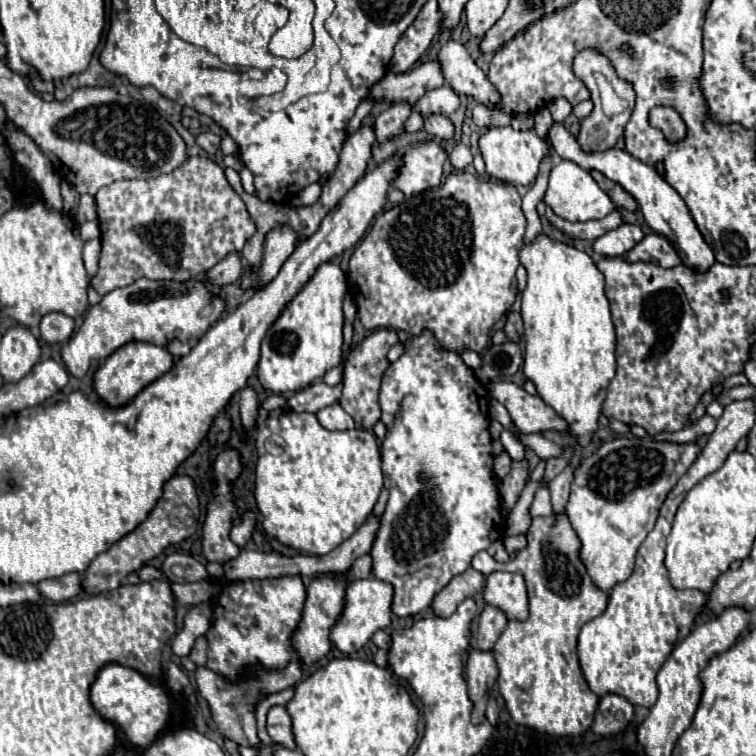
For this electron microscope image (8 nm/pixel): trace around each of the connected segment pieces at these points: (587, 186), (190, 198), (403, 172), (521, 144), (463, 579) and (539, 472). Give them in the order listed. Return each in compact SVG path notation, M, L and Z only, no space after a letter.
M560 160L556 166L552 166L544 202L554 210L554 214L558 214L560 218L564 218L568 222L600 220L616 208L612 204L612 200L608 198L608 194L594 182L590 172L582 170L580 166L576 166L574 162L568 162L568 160Z
M190 156L174 172L162 174L158 178L114 182L106 188L100 188L94 198L98 206L102 254L98 272L92 276L90 286L100 296L112 292L114 288L130 286L140 278L176 282L198 278L228 254L242 252L244 242L250 240L256 232L254 220L242 204L242 198L230 188L222 166L204 156Z
M436 142L418 144L404 154L404 166L400 168L400 174L392 186L402 190L406 196L434 188L442 180L444 162L446 152Z
M502 126L502 128L490 128L484 132L480 138L480 152L486 162L486 172L498 180L506 180L510 184L522 184L530 186L538 178L540 162L550 156L548 144L534 132L520 132L514 130L512 126Z
M474 568L454 576L432 600L432 610L440 618L450 618L464 598L474 596L484 586L484 574Z
M540 460L538 466L530 474L526 490L520 494L520 500L516 502L516 506L512 508L512 512L506 518L506 534L522 534L522 532L528 530L528 526L530 526L528 508L530 508L532 496L534 496L534 492L538 488L538 480L544 476L544 470L546 470L546 460Z

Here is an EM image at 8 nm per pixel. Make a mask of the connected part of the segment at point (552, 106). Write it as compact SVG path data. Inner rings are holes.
M556 98L556 100L552 100L548 104L548 110L550 110L550 114L552 114L554 120L562 122L572 112L572 106L570 106L570 102L566 98Z

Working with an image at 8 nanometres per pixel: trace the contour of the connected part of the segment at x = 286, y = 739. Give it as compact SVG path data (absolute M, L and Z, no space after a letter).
M274 706L268 712L268 734L274 744L280 744L288 750L296 748L294 734L292 734L292 720L284 706Z

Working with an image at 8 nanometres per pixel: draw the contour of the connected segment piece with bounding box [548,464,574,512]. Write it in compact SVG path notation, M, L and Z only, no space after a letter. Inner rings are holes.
M568 464L550 484L548 484L548 490L552 494L552 506L554 506L554 512L564 512L564 506L568 502L568 496L570 496L570 484L574 480L574 466Z

